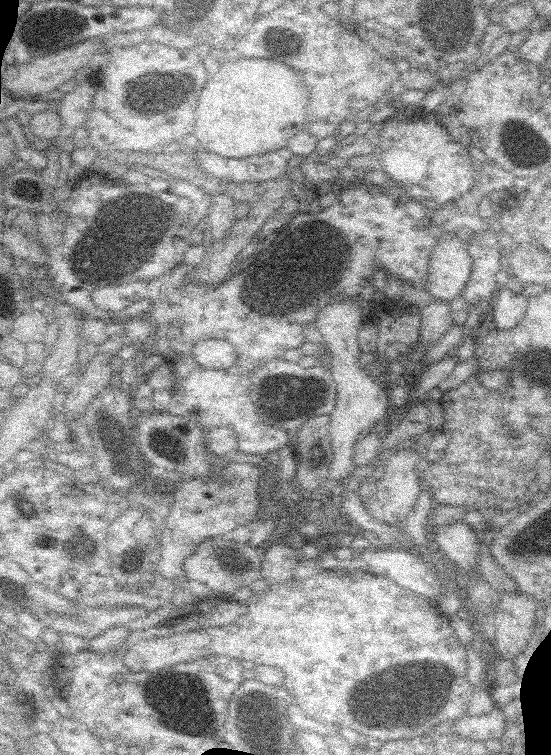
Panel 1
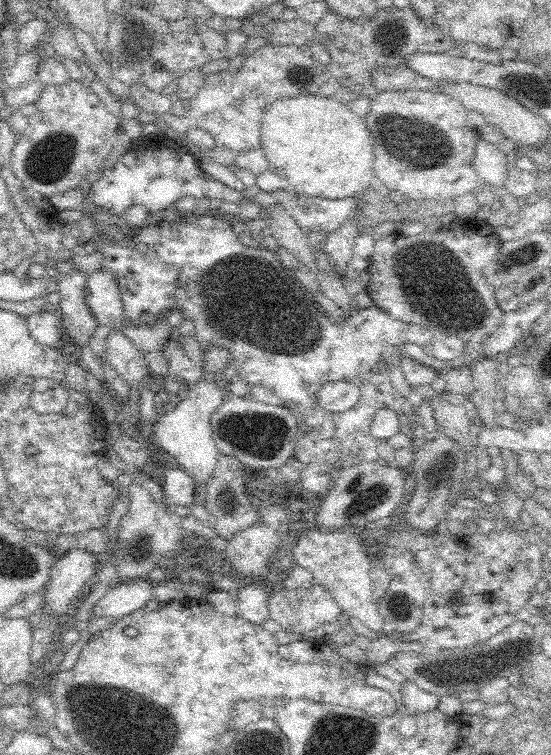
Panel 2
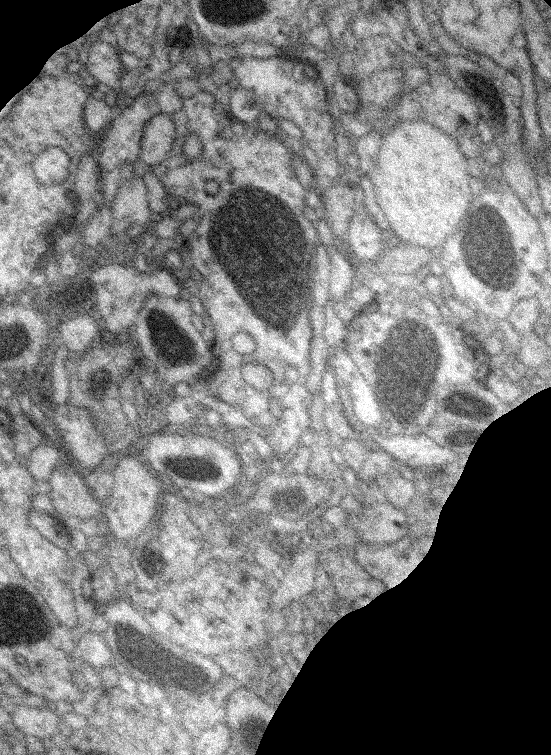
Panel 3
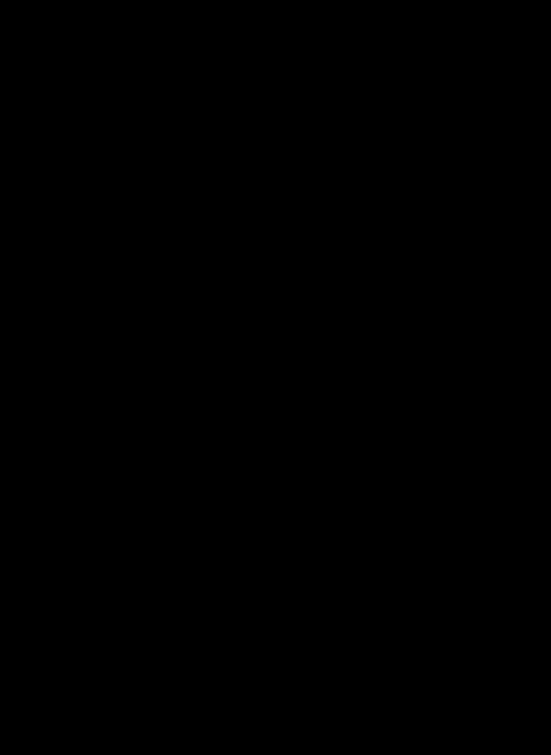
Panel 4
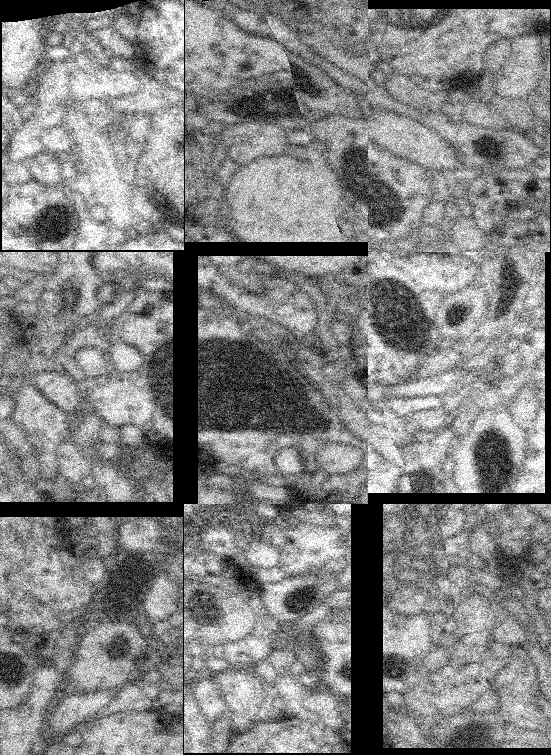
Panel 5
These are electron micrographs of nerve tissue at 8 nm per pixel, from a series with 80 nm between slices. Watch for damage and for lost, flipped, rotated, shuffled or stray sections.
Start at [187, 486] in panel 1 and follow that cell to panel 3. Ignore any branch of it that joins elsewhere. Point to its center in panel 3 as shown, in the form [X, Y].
[134, 501]

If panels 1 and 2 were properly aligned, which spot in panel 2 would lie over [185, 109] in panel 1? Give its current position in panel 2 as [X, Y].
[387, 154]

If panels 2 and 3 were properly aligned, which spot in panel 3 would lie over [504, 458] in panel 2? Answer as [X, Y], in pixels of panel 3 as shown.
[330, 537]

